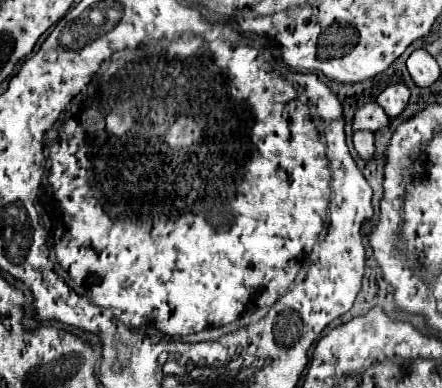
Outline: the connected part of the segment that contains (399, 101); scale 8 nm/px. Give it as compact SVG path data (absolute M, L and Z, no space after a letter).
M393 84L387 86L379 96L377 96L377 104L385 110L385 114L389 118L397 118L405 106L409 102L409 88L405 84Z

